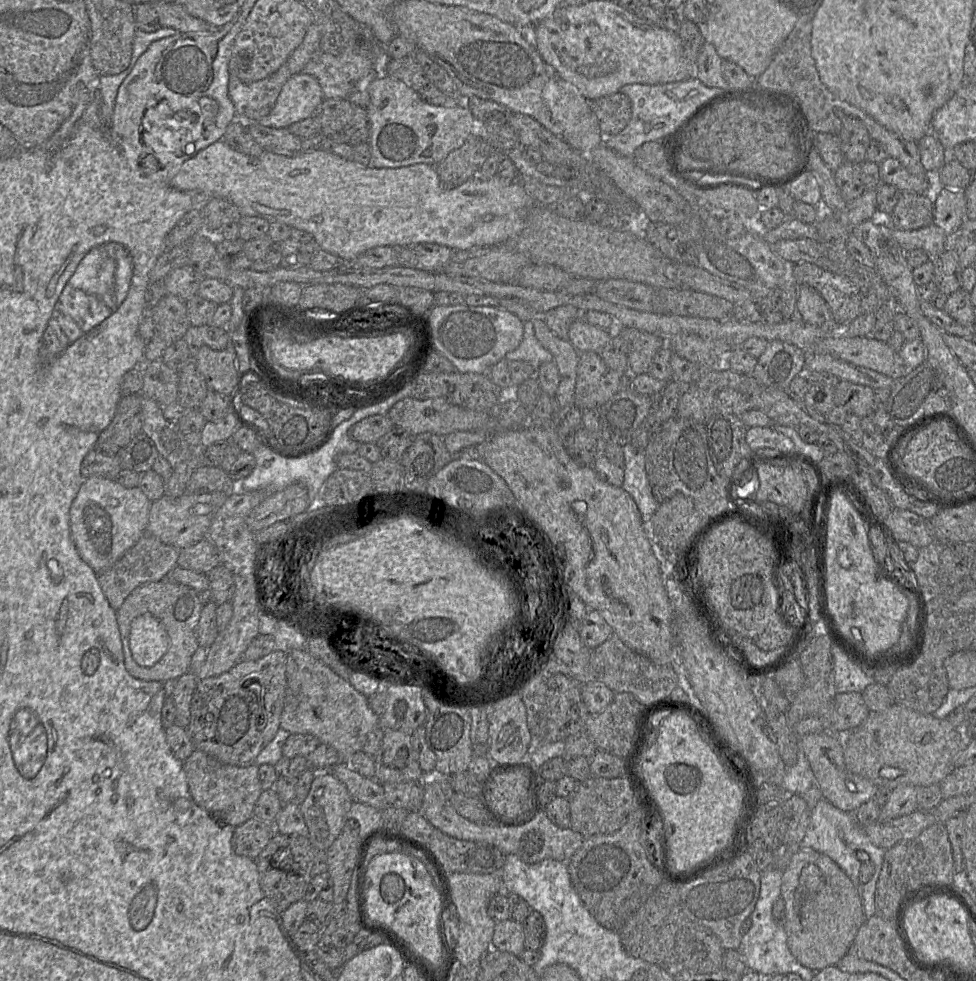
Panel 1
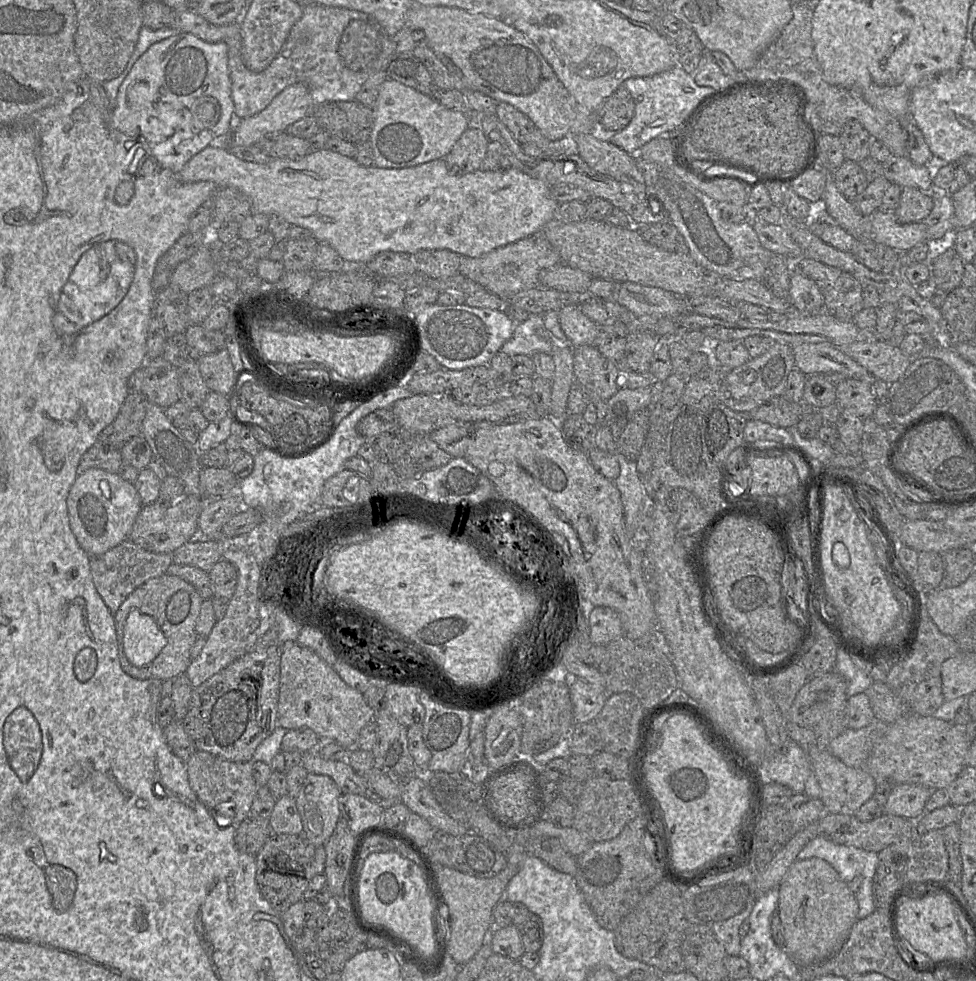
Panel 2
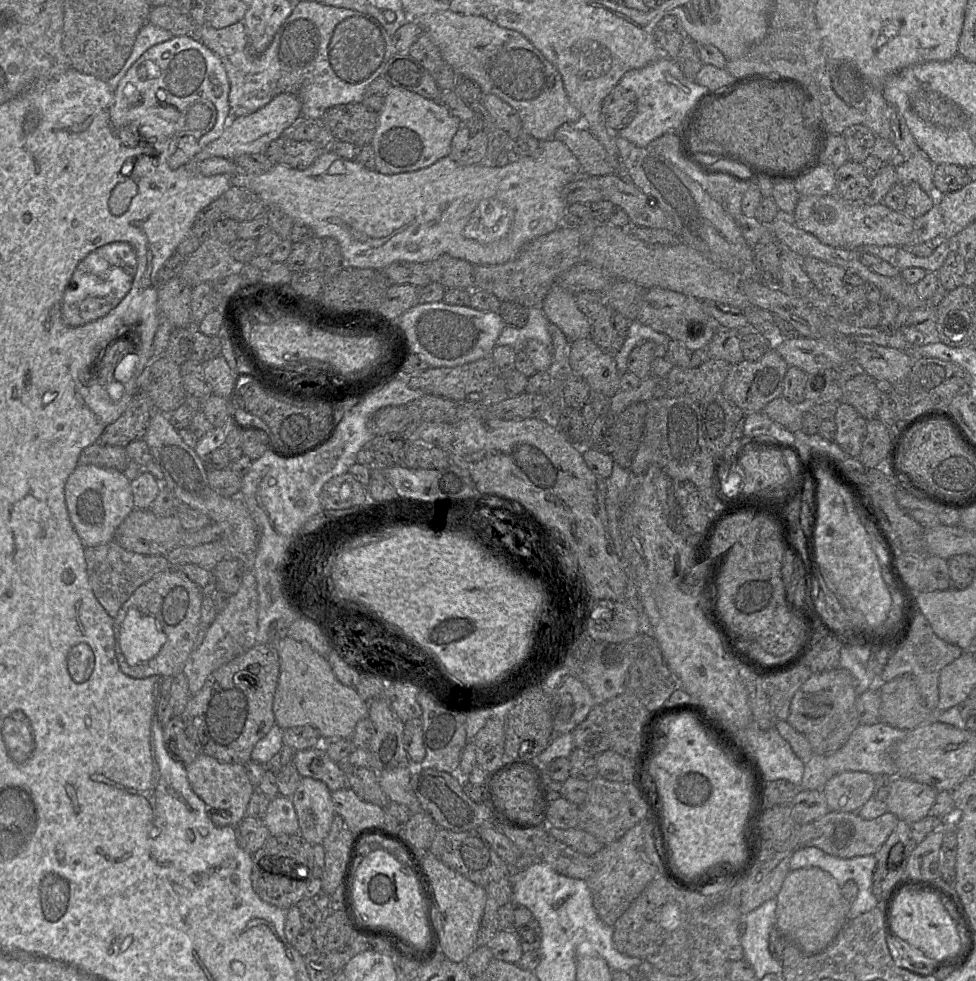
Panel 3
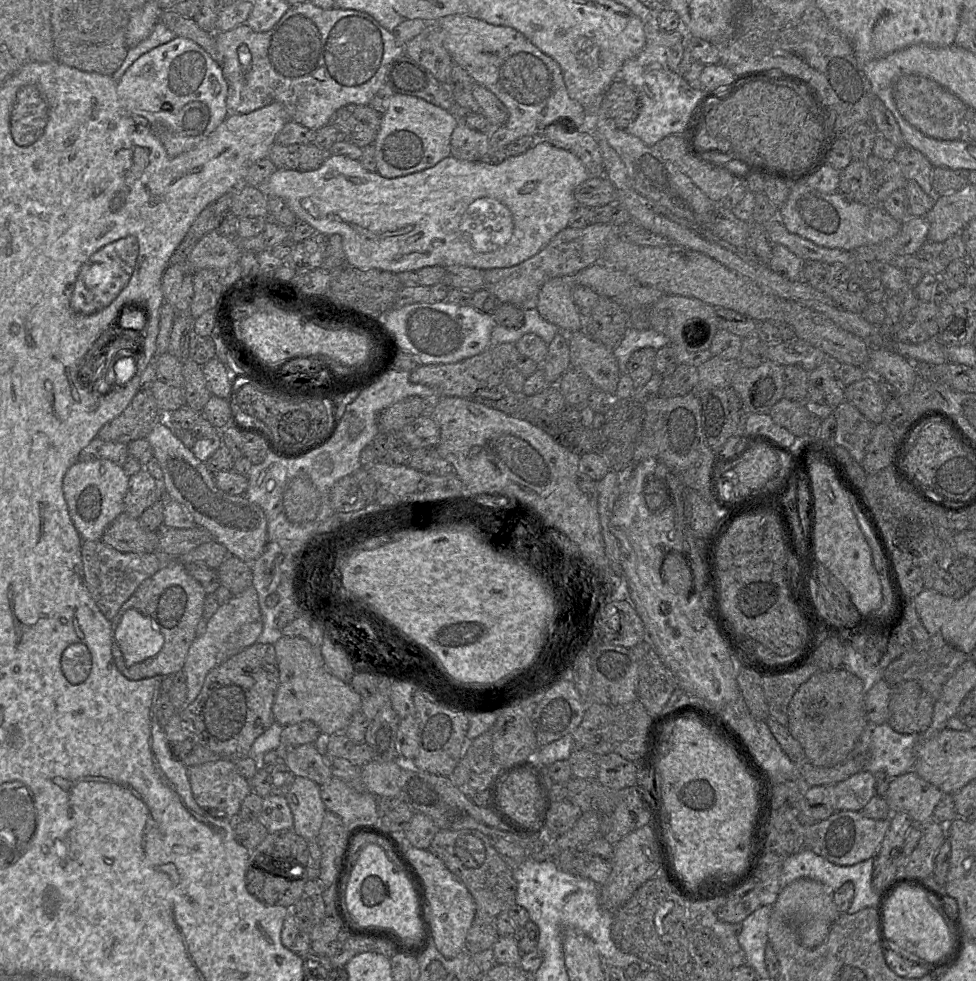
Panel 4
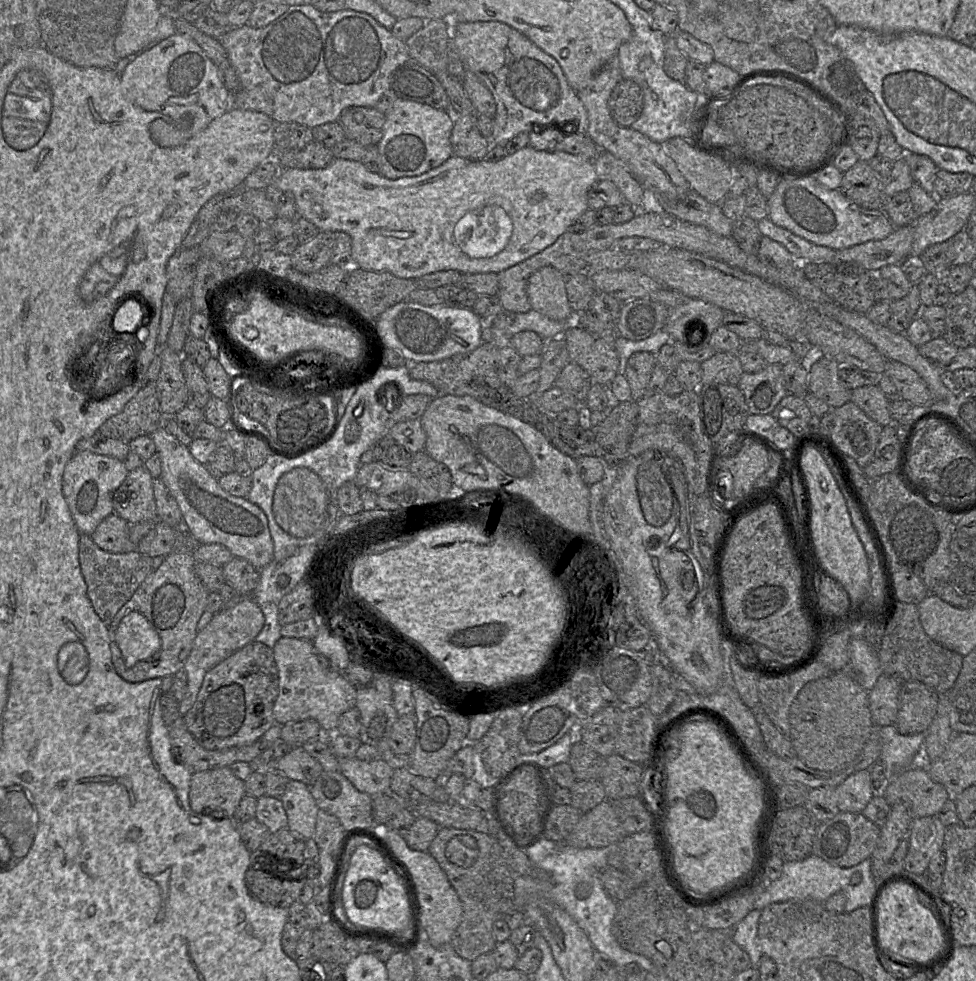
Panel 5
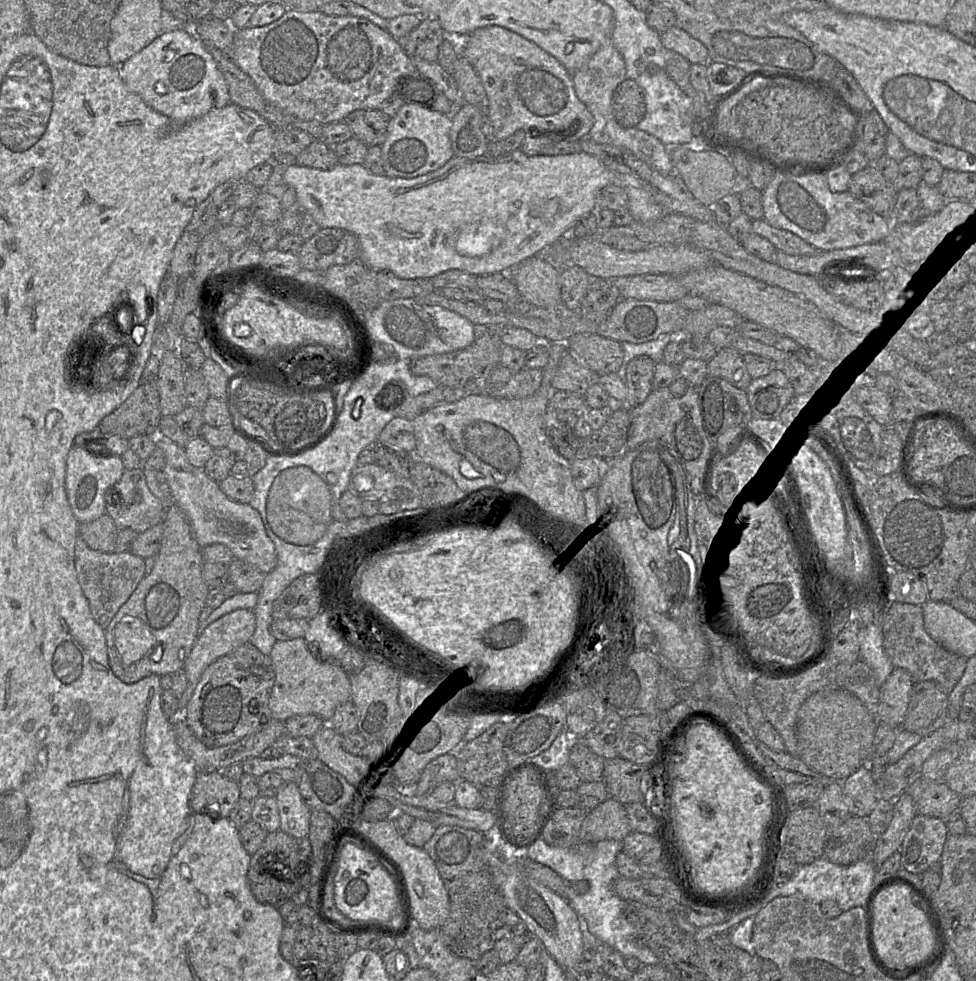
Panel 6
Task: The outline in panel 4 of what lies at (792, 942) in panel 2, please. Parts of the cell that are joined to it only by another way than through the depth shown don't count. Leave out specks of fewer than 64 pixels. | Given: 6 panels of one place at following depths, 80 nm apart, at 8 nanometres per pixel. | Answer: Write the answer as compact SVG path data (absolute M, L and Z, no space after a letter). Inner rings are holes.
M800 878L781 889L773 905L774 912L795 926L804 947L813 949L825 942L831 926L841 914L834 903L833 893L820 882Z

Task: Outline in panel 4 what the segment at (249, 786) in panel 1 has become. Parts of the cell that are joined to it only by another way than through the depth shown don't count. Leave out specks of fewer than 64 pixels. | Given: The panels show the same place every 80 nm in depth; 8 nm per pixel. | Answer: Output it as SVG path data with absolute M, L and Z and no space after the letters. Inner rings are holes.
M221 758L187 767L187 770L194 800L201 808L214 818L238 820L241 803L251 791L248 781L238 772L234 760Z

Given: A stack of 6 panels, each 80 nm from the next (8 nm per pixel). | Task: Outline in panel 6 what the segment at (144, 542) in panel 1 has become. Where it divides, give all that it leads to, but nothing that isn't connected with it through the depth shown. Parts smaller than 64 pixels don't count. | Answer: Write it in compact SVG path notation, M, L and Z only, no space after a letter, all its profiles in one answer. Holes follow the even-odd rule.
M79 535L75 542L74 557L77 578L89 602L91 614L94 620L106 629L146 575L145 559L129 550L122 553L92 550Z

